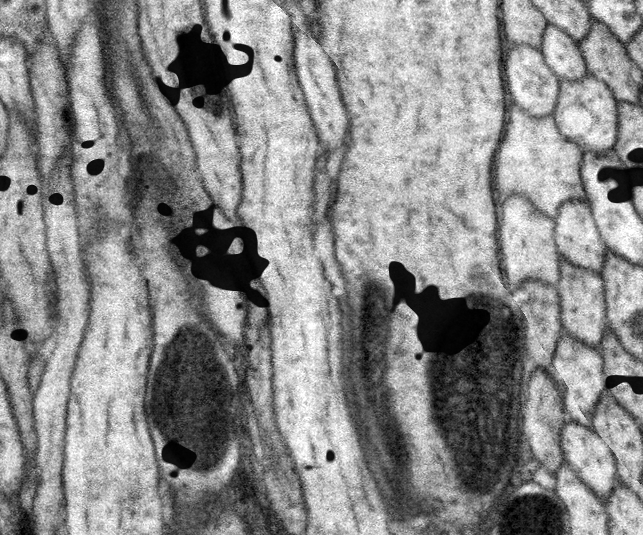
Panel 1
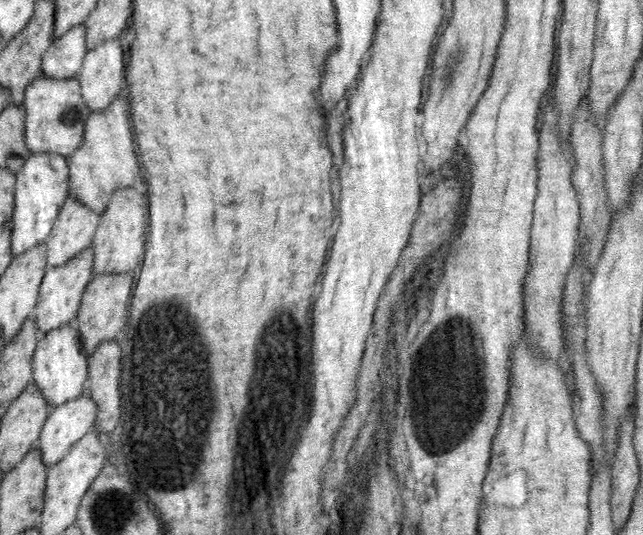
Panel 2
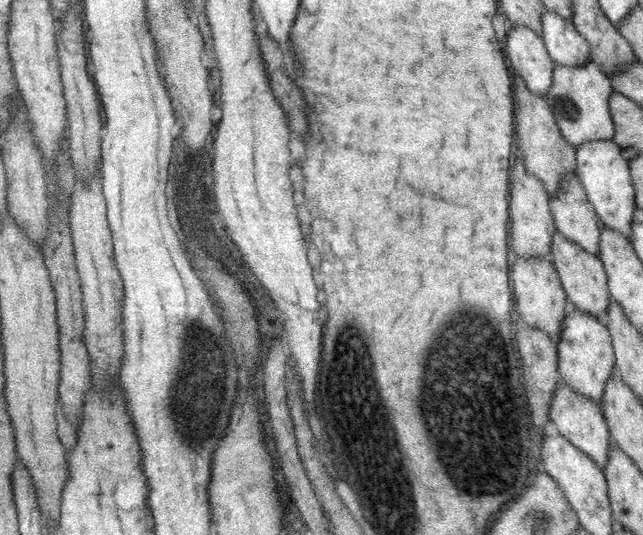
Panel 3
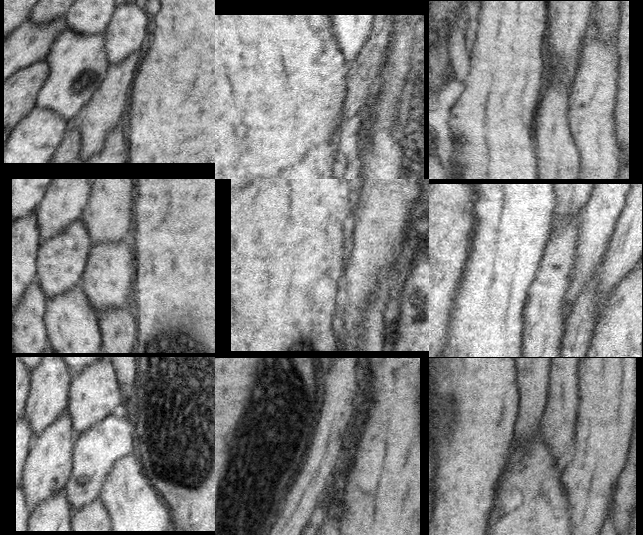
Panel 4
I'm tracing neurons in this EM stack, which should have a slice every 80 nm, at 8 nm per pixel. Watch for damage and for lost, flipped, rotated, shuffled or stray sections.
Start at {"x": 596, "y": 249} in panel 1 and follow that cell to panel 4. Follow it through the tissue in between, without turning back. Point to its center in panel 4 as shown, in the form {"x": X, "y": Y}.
{"x": 65, "y": 197}

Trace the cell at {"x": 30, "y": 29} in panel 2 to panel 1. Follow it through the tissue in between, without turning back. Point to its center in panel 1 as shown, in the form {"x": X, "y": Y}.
{"x": 606, "y": 59}

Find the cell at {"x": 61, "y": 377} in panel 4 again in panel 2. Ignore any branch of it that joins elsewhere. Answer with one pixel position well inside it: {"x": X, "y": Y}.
{"x": 22, "y": 423}

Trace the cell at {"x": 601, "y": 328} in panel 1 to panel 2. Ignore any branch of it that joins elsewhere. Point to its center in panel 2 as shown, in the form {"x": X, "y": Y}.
{"x": 61, "y": 292}

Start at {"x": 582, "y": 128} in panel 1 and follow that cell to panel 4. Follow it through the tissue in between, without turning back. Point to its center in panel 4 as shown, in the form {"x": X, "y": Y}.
{"x": 79, "y": 65}

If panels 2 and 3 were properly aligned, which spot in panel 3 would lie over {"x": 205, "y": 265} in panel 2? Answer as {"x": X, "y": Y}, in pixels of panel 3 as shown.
{"x": 444, "y": 260}

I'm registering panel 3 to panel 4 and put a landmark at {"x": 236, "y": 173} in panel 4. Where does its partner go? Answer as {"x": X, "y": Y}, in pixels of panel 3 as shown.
{"x": 400, "y": 147}

